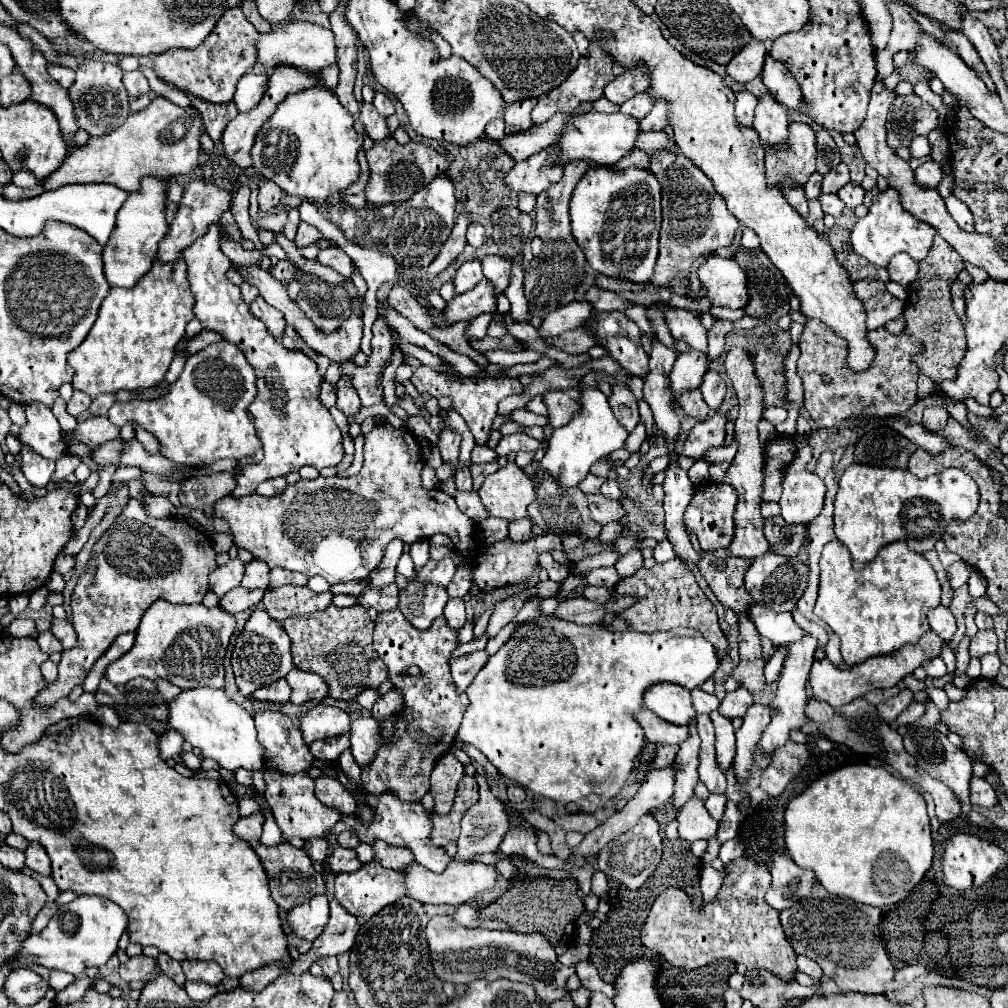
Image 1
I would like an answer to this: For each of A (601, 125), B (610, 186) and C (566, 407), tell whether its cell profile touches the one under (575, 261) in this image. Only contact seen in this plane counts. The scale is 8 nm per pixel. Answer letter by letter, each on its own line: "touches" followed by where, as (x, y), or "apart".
A: touches (578, 159)
B: touches (570, 222)
C: apart

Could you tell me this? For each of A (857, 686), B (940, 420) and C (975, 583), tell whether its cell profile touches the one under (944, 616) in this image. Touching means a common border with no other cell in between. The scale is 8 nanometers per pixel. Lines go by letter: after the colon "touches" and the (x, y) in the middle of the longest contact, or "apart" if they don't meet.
A: touches (938, 635)
B: apart
C: apart

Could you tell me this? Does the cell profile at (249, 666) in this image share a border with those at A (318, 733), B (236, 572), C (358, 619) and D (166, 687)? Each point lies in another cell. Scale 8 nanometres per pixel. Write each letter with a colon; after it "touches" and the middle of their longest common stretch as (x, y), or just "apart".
A: apart
B: apart
C: touches (291, 643)
D: apart

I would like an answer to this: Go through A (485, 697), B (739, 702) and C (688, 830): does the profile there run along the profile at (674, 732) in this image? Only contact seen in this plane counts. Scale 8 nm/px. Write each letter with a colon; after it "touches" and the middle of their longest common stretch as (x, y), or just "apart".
A: touches (640, 724)
B: apart
C: apart

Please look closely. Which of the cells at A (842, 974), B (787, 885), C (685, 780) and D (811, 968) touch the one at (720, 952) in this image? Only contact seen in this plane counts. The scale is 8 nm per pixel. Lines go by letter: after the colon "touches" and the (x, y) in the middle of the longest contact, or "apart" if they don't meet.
A: touches (786, 936)
B: touches (766, 892)
C: apart
D: touches (796, 961)

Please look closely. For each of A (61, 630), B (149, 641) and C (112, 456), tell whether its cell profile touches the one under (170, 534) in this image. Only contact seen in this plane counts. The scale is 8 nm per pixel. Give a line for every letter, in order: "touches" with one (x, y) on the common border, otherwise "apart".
A: touches (76, 637)
B: touches (166, 601)
C: apart

